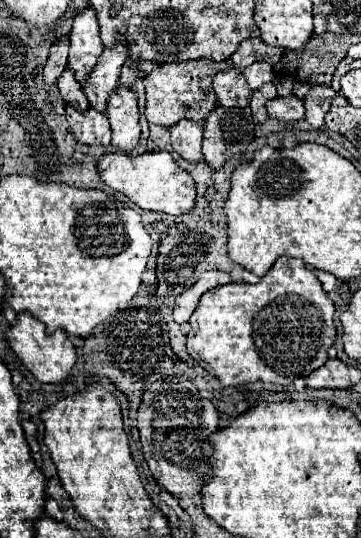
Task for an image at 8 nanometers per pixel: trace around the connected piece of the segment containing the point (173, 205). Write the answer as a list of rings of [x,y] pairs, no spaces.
[[[150,151],[138,157],[130,157],[124,153],[106,153],[98,161],[98,171],[108,187],[124,193],[144,211],[160,211],[178,217],[194,209],[196,203],[194,179],[174,163],[168,151]]]

